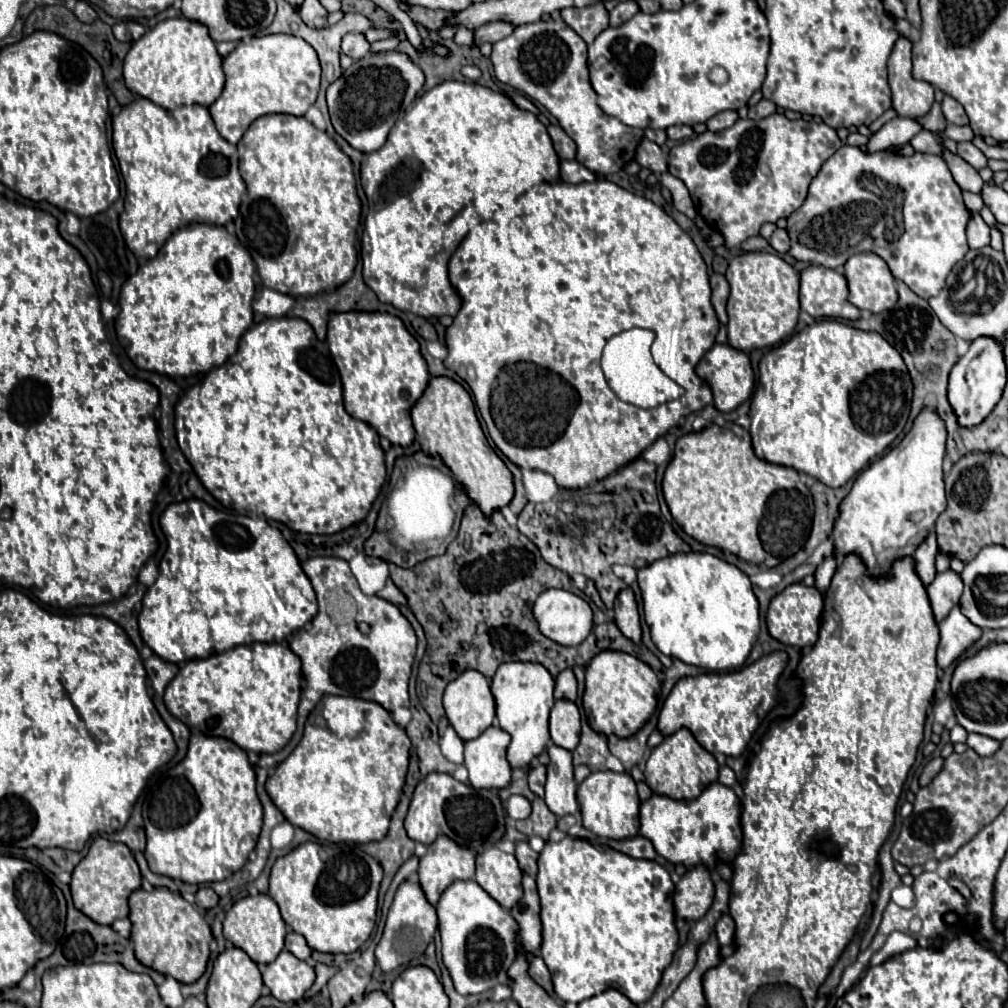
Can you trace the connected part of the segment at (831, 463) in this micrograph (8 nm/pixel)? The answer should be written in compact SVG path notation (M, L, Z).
M835 319L819 321L813 327L805 327L803 331L795 333L793 337L789 337L787 341L783 341L779 347L773 347L771 351L767 351L761 357L761 361L759 361L759 383L757 383L757 389L753 393L751 411L749 411L749 417L751 417L751 429L749 431L751 431L755 455L759 459L763 459L763 461L777 463L777 465L785 465L785 467L793 467L797 471L803 471L803 473L819 479L827 487L841 487L853 475L857 475L873 457L881 455L897 439L897 435L903 431L903 427L905 427L905 423L909 419L911 399L913 399L913 383L911 383L909 371L907 371L907 367L903 363L903 357L879 333L861 331L861 329L849 327L845 323L839 323Z

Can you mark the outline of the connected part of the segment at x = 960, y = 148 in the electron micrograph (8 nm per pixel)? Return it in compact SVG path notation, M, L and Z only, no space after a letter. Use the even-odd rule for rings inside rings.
M963 141L957 145L957 155L963 157L975 169L983 169L987 165L987 157L969 141Z

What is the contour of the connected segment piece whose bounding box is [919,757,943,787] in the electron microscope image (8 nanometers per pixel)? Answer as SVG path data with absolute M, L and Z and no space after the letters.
M935 757L935 759L931 759L927 765L925 765L925 769L923 769L923 773L921 773L921 777L919 777L919 785L923 787L923 785L927 785L927 783L931 783L931 779L941 771L941 767L943 767L943 759L941 757Z

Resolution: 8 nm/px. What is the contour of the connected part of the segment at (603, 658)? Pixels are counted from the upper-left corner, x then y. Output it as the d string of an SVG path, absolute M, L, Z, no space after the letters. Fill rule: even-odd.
M601 651L597 653L585 669L585 693L583 709L591 727L603 735L631 737L645 721L655 713L657 697L661 692L661 682L656 673L643 661L621 651Z

